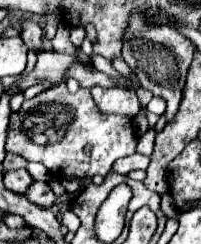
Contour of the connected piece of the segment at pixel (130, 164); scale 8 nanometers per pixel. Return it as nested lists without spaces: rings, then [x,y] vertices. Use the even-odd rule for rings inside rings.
[[[132,154],[132,156],[126,156],[126,158],[118,160],[118,162],[114,164],[114,170],[116,170],[116,172],[122,172],[122,174],[128,174],[130,170],[136,170],[136,168],[146,170],[148,164],[150,164],[150,158],[148,158],[148,156]]]

